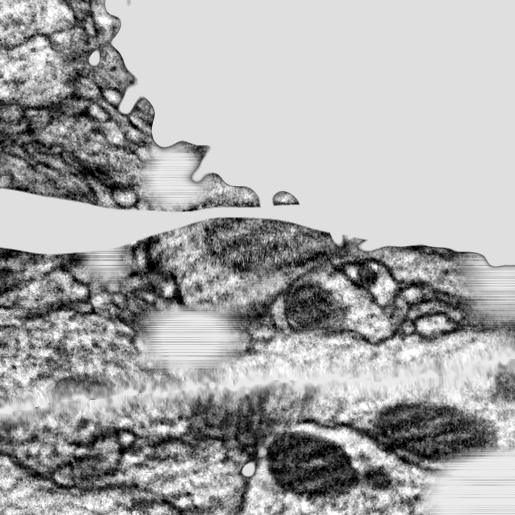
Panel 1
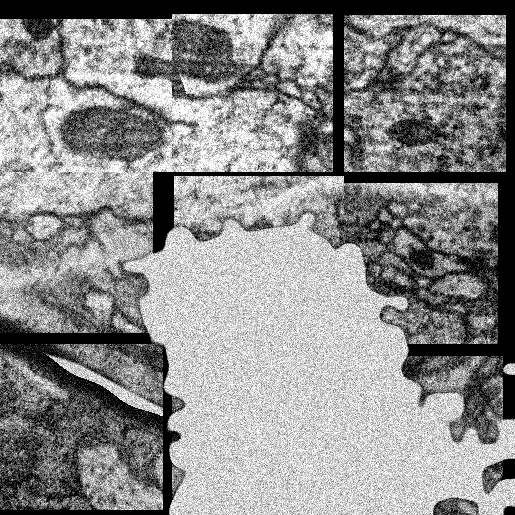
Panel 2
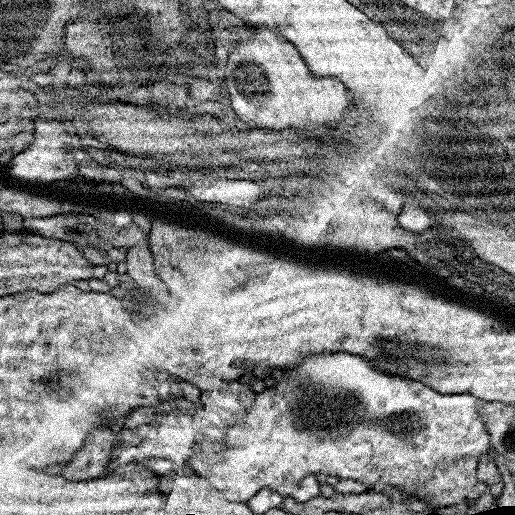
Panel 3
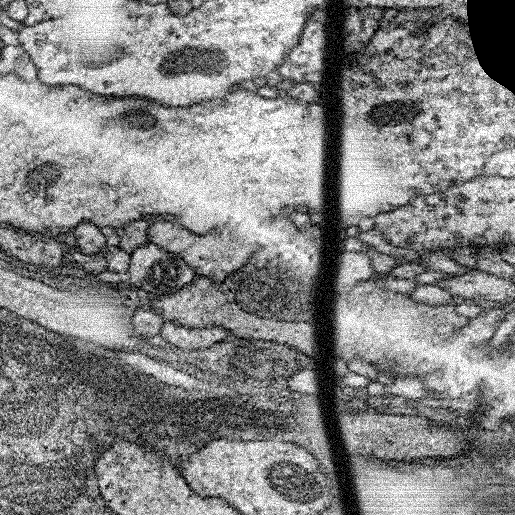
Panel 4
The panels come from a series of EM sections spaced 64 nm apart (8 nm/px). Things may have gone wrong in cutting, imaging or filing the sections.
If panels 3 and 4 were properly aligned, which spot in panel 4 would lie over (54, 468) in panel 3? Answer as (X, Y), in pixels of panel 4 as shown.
(395, 12)

